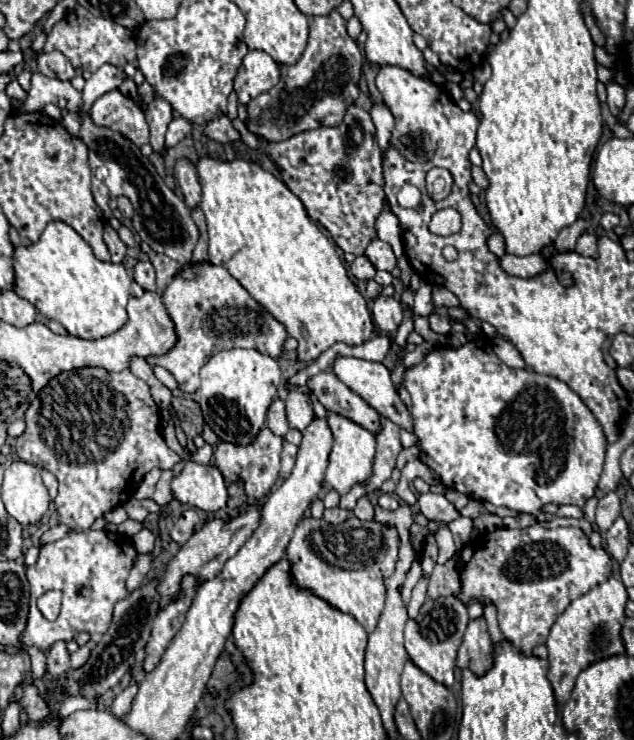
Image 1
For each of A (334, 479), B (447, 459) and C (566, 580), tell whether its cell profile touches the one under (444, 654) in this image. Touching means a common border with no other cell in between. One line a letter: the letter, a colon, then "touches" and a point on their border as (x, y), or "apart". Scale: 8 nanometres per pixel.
A: apart
B: apart
C: touches (460, 599)

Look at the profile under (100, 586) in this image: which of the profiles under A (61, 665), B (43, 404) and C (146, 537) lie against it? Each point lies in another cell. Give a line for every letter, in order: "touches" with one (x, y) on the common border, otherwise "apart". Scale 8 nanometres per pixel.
A: touches (55, 642)
B: touches (81, 531)
C: touches (133, 545)

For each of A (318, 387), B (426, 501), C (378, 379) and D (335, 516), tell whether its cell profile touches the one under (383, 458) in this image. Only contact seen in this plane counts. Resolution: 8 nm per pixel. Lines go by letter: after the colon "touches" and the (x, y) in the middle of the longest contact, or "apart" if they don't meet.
A: touches (377, 425)
B: apart
C: touches (391, 420)
D: touches (345, 508)

